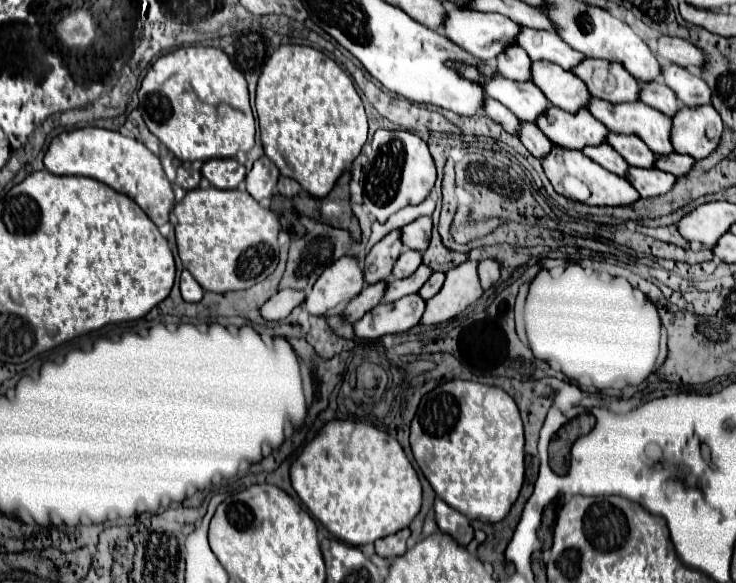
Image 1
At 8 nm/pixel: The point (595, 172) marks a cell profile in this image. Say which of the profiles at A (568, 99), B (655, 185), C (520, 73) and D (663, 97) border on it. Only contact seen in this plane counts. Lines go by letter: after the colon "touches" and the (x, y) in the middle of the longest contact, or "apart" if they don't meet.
A: apart
B: touches (632, 186)
C: apart
D: apart

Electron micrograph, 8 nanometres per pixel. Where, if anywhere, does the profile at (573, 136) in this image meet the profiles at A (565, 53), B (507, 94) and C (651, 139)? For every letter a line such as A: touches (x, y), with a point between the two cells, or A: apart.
A: apart
B: touches (540, 113)
C: touches (597, 119)

